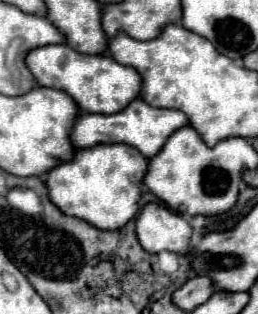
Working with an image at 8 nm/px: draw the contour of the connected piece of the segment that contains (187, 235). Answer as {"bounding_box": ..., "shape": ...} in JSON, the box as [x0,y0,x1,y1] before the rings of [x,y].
{"bounding_box":[137,203,193,253],"shape":[[[147,203],[137,217],[137,237],[145,251],[189,253],[193,227],[183,215],[159,203]]]}

